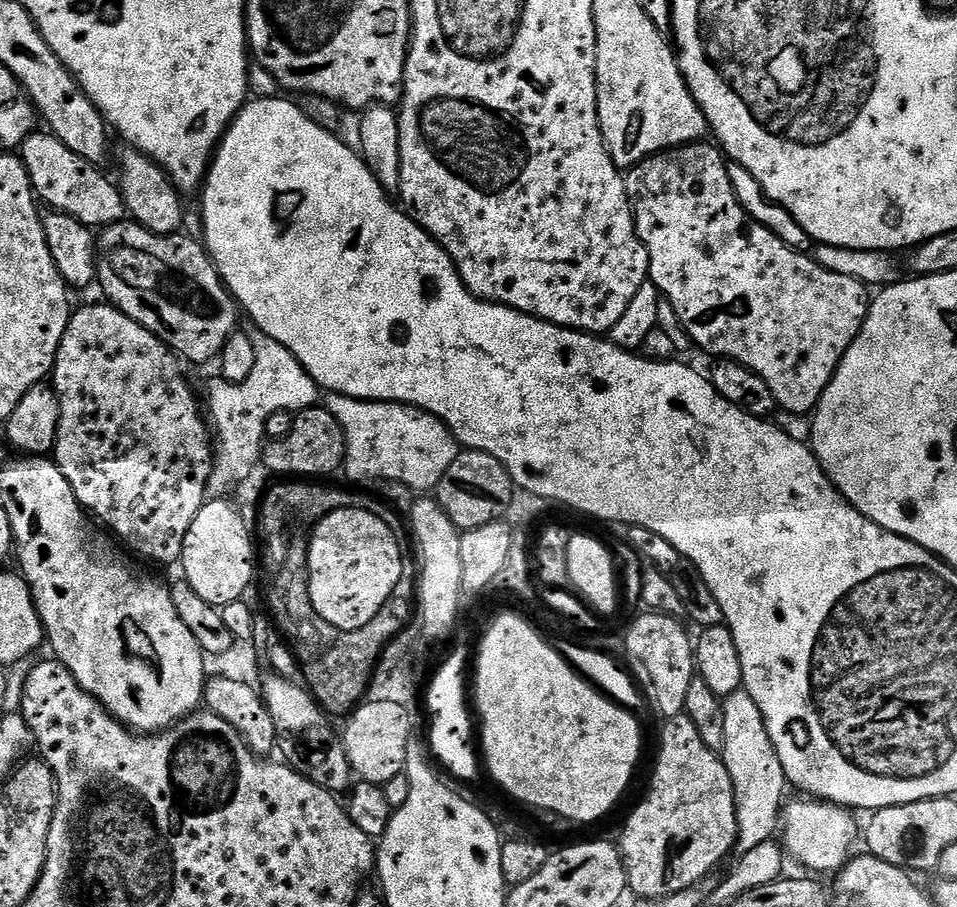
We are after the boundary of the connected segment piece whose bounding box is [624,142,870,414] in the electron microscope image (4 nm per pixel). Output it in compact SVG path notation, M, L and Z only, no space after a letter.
M693 142L682 144L678 148L665 148L662 152L656 152L627 169L624 185L628 200L632 204L636 233L648 251L648 279L657 287L661 297L668 300L670 306L674 306L693 345L697 349L700 347L702 351L716 356L712 358L737 360L739 364L746 366L754 374L758 374L758 378L762 378L762 382L770 386L770 394L774 394L777 405L783 411L811 413L832 380L832 375L836 373L836 367L842 362L846 350L862 330L870 303L869 289L865 285L854 282L854 278L842 278L842 274L834 274L826 270L821 264L816 263L811 255L795 248L787 248L769 228L752 219L748 211L738 202L734 194L734 186L730 186L726 157L715 143Z

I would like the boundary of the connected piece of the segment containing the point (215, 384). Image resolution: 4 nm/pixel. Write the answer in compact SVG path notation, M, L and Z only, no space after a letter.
M256 330L250 337L254 346L254 370L250 376L237 384L221 378L215 378L208 384L208 412L216 427L214 467L204 484L208 500L231 497L231 492L239 484L251 478L252 467L259 465L262 460L261 445L266 440L264 427L271 415L303 412L313 407L322 396L322 389L316 379L304 369L298 358L294 358L290 350L286 350L286 346L282 346L282 342L276 340L275 335Z

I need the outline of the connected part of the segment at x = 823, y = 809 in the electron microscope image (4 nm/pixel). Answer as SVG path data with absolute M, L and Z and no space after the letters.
M796 798L792 805L789 803L782 812L782 836L784 832L783 847L786 849L787 855L792 856L800 864L805 864L807 871L812 874L820 874L816 872L835 873L844 867L850 859L850 851L848 847L852 844L852 839L857 839L858 824L852 821L853 813L847 808L841 808L839 804L829 804L825 801L815 798Z

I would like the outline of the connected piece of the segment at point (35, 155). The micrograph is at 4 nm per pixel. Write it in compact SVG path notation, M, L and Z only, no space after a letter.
M42 130L33 131L18 152L24 162L24 169L32 180L35 195L48 203L49 209L65 212L89 226L119 224L125 219L126 209L119 187L100 173L97 165L79 157L64 145L59 138Z

